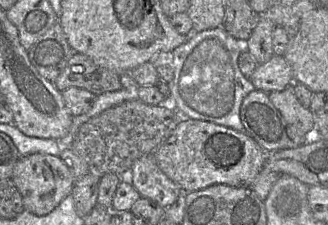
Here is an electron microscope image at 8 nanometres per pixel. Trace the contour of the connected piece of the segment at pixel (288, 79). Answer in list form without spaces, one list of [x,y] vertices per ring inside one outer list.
[[[275,54],[267,62],[257,65],[249,79],[256,90],[266,93],[281,91],[294,83],[290,64],[284,56]]]

